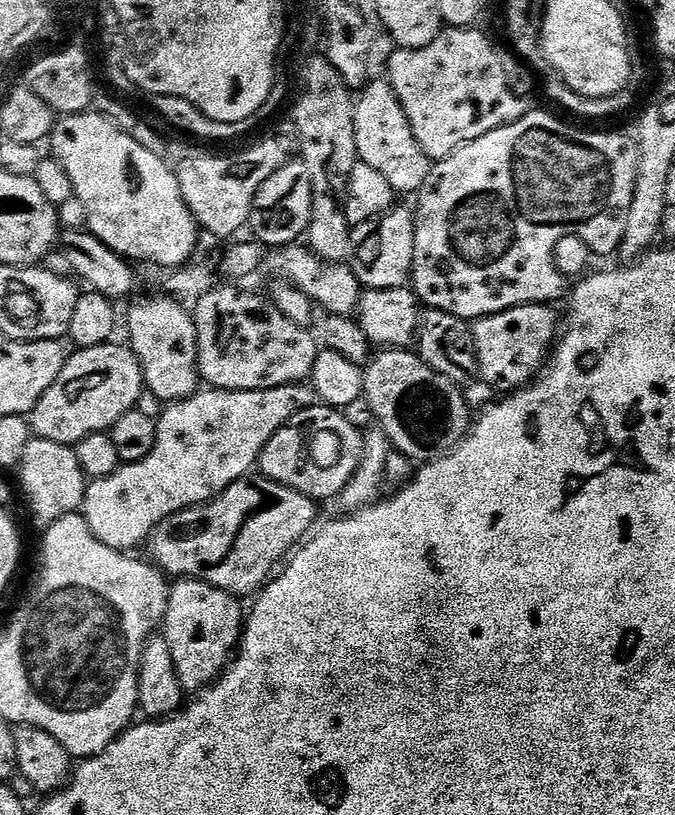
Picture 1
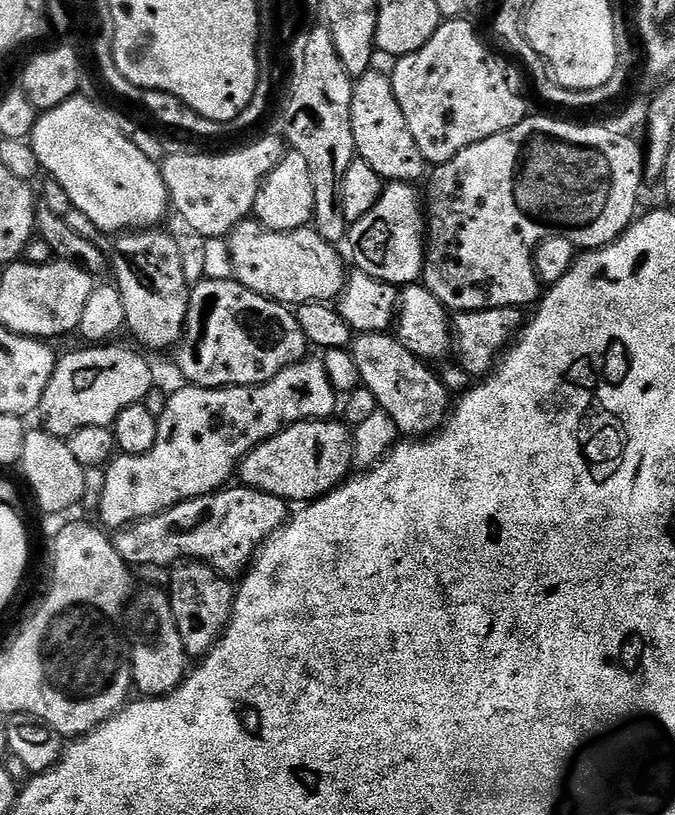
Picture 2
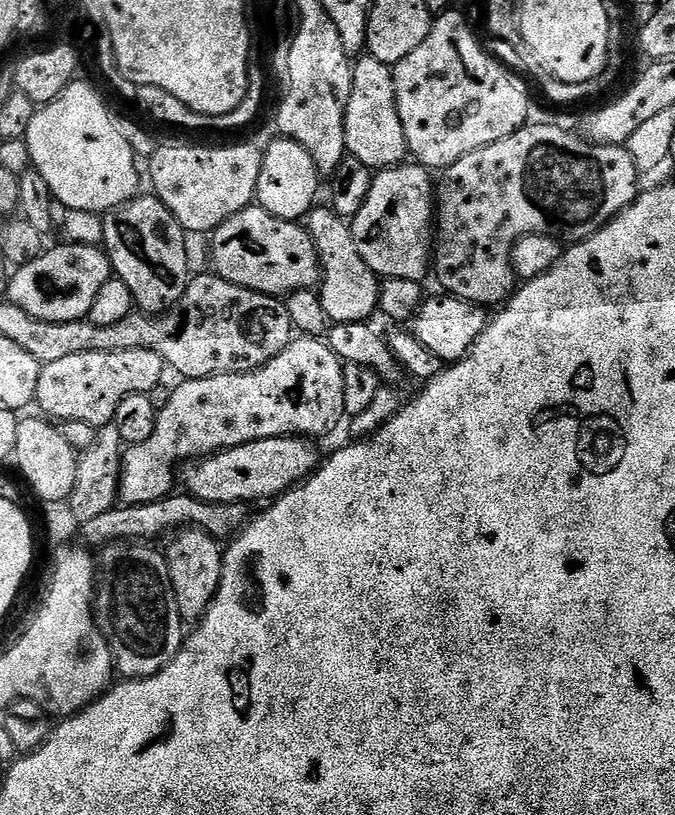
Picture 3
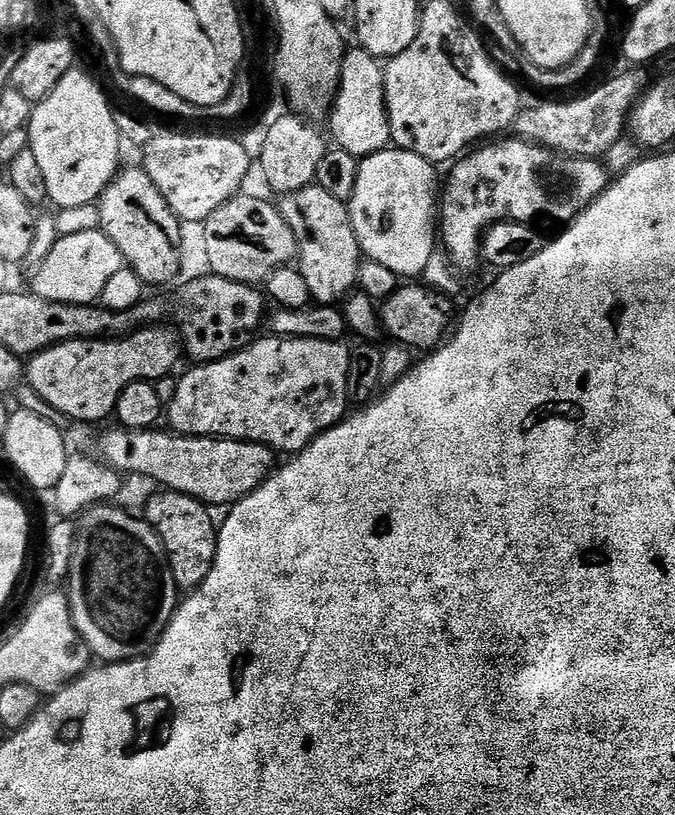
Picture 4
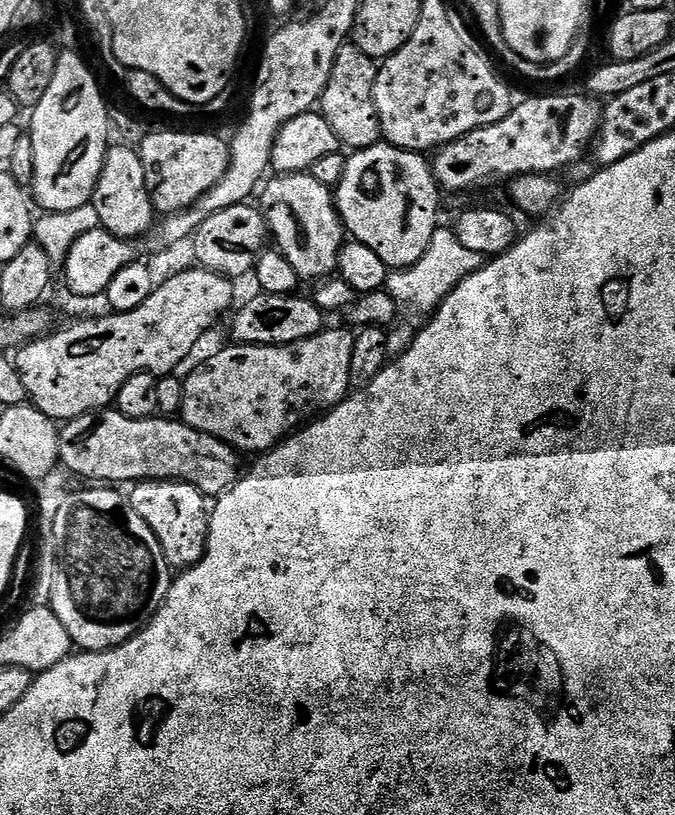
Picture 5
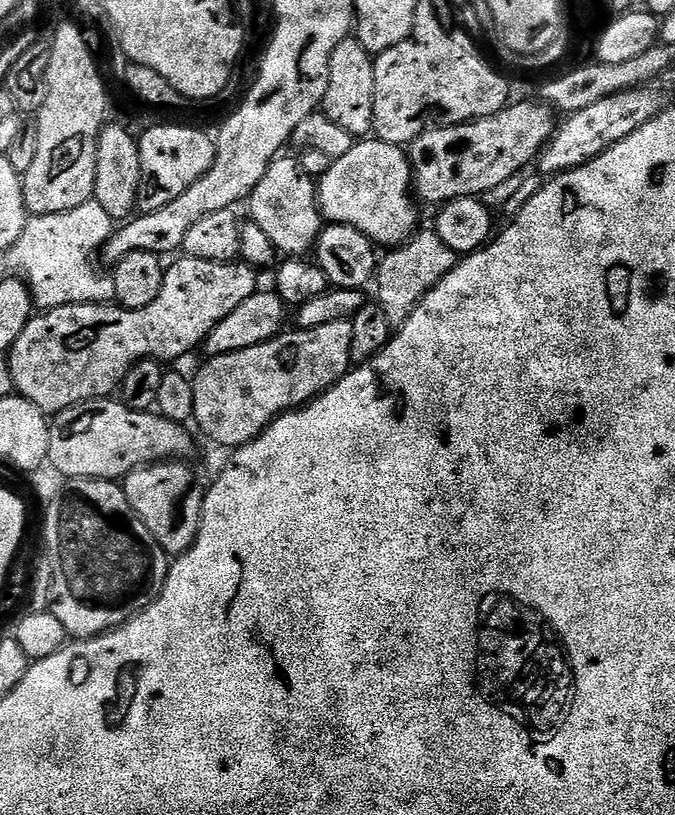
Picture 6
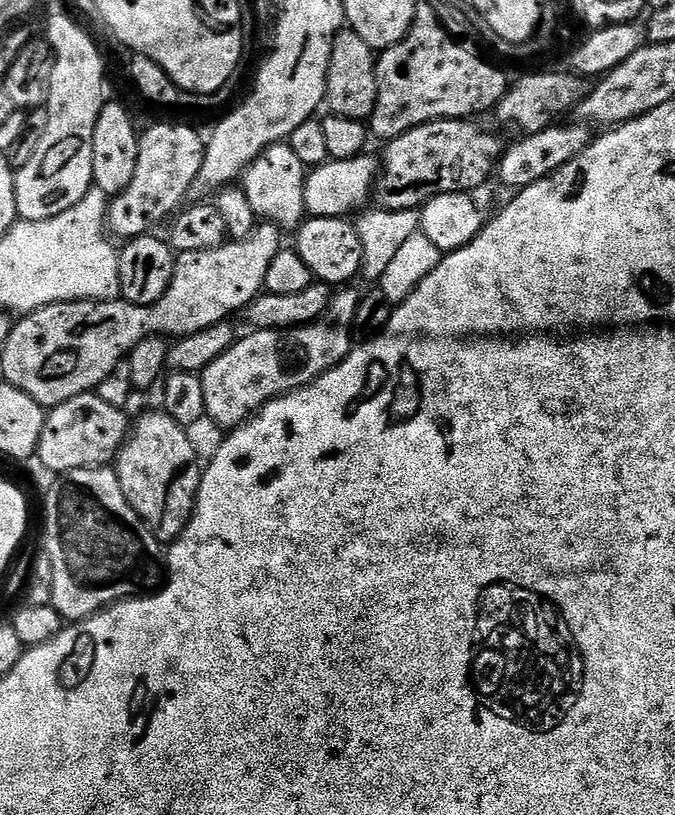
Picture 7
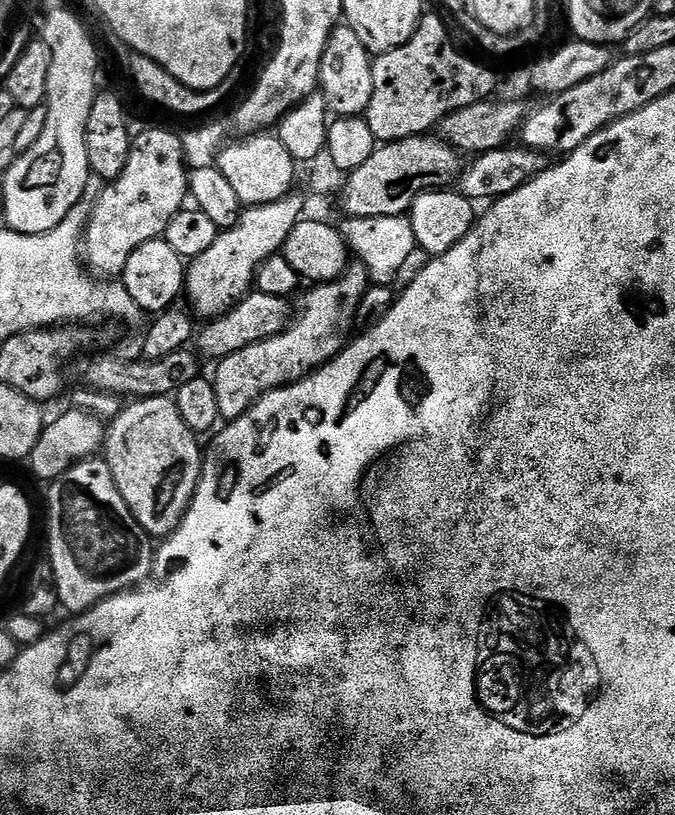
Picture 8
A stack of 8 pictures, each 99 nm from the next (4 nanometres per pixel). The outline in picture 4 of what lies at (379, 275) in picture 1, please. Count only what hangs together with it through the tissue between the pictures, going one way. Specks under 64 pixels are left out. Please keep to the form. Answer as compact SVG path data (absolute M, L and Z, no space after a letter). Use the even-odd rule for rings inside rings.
M389 146L378 154L365 156L360 160L354 194L348 201L355 237L358 238L361 253L367 259L389 267L396 276L404 280L421 277L431 256L436 252L440 190L440 177L438 178L436 172L437 167L426 158L395 146Z

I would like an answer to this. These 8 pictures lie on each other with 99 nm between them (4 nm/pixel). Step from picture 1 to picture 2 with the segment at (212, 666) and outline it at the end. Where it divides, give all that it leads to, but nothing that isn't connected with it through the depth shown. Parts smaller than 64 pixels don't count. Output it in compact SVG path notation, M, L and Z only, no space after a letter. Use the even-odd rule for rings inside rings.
M199 562L177 563L171 572L172 581L166 584L166 591L174 610L174 622L178 622L182 646L186 646L189 657L203 658L220 641L228 627L234 599L233 581L227 576L221 576L209 564Z

